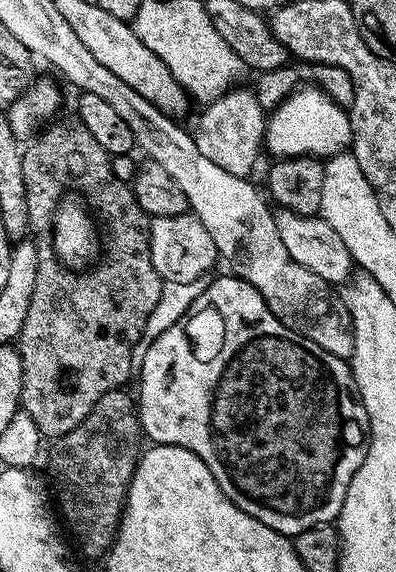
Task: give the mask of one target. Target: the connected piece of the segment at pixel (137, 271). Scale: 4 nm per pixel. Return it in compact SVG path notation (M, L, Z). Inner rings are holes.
M58 122L48 125L30 143L31 150L29 146L30 229L40 234L40 238L37 238L39 262L36 264L36 284L29 301L29 310L17 337L17 349L23 365L23 387L19 400L22 409L33 416L40 435L48 440L62 438L64 434L77 428L77 424L81 424L85 416L89 416L89 412L95 407L97 400L105 396L105 392L128 385L126 382L131 378L131 353L142 336L149 314L161 297L164 284L157 268L153 268L151 259L151 218L143 211L141 204L137 204L130 185L114 175L112 167L108 165L109 155L105 148L101 148L97 140L93 140L93 135L83 122ZM62 150L71 157L64 162L59 155ZM90 174L95 177L91 186L83 179ZM71 189L80 190L87 197L88 204L99 213L99 222L103 225L102 233L105 235L105 253L94 265L82 272L70 272L53 247L51 217L59 206L59 197L63 190Z

